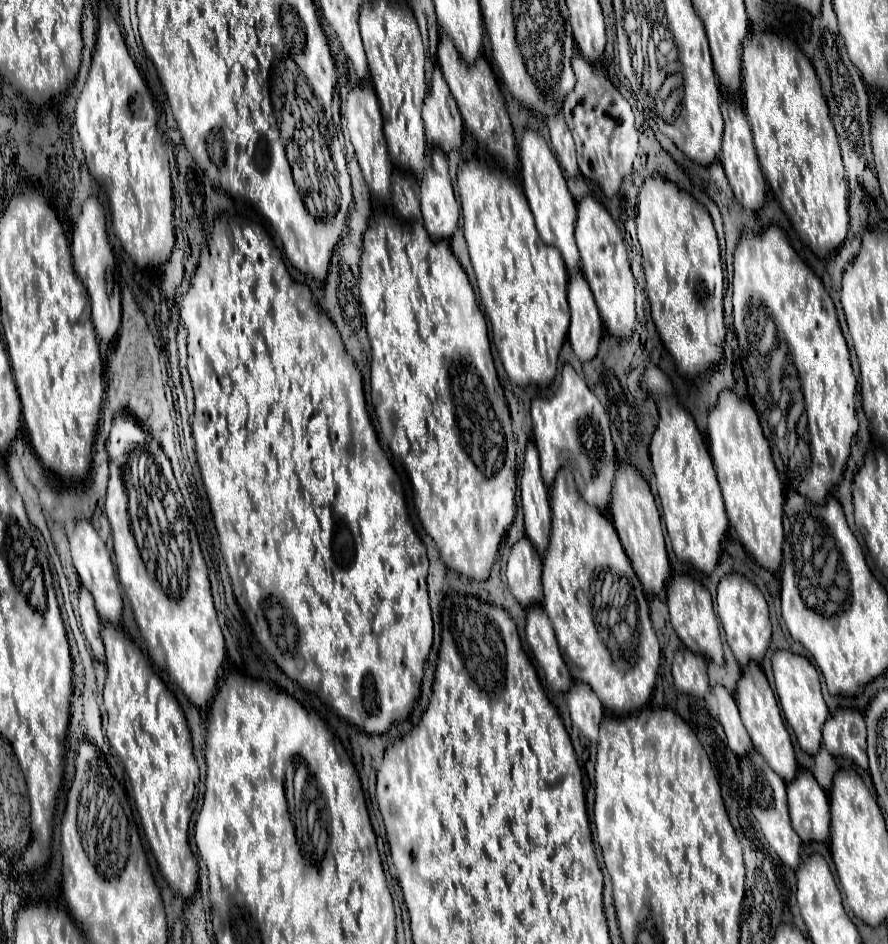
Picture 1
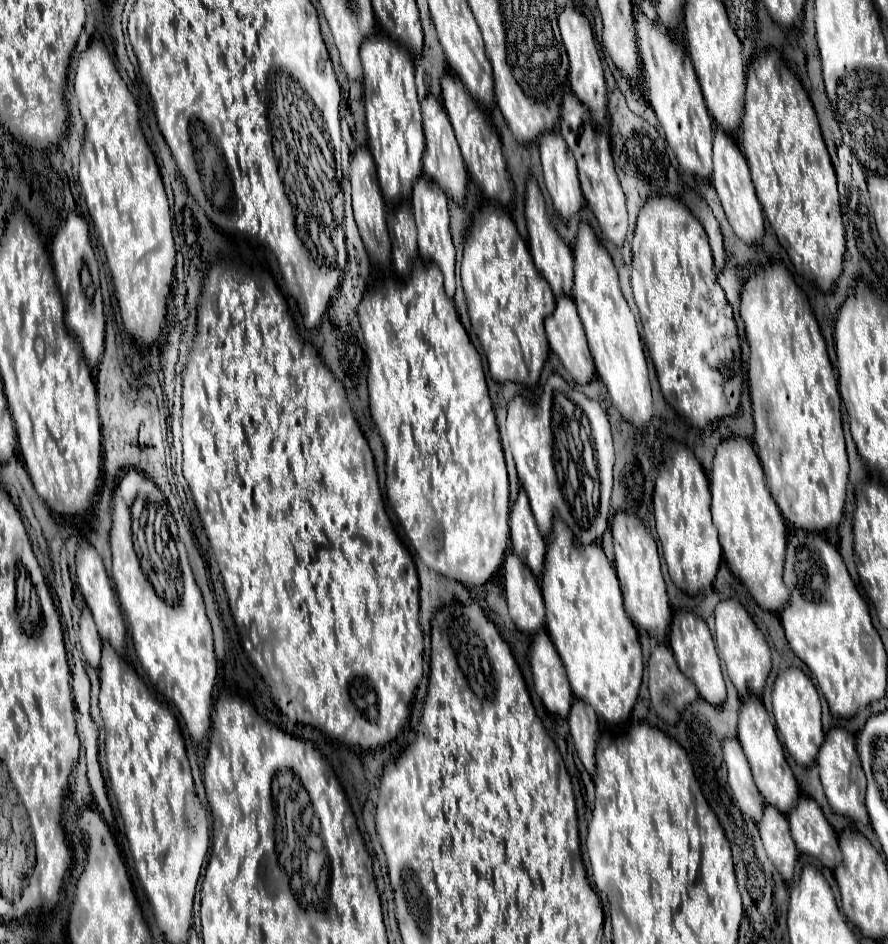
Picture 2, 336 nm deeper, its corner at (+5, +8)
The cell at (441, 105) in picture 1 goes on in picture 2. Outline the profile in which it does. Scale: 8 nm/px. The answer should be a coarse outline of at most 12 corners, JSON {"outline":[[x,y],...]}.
{"outline":[[421,102],[423,174],[463,204],[467,168],[441,102]]}

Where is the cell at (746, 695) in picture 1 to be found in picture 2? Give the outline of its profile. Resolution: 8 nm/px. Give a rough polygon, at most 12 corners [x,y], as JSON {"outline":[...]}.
{"outline":[[761,698],[739,710],[739,734],[765,802],[787,814],[799,786]]}

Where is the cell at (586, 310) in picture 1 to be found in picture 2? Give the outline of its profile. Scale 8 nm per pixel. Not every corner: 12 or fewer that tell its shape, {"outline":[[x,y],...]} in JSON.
{"outline":[[573,298],[545,320],[551,350],[577,384],[595,374]]}

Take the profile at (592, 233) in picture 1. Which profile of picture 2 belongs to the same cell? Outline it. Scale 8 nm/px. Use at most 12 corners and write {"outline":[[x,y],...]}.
{"outline":[[575,240],[573,300],[617,410],[651,420],[647,360],[609,252]]}

